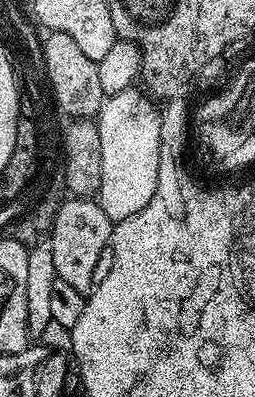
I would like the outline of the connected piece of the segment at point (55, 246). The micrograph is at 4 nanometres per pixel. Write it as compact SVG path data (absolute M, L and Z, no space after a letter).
M70 196L68 200L56 206L53 225L48 232L51 256L55 258L58 281L75 287L75 291L88 294L98 276L97 264L110 248L114 222L104 213L97 199Z

